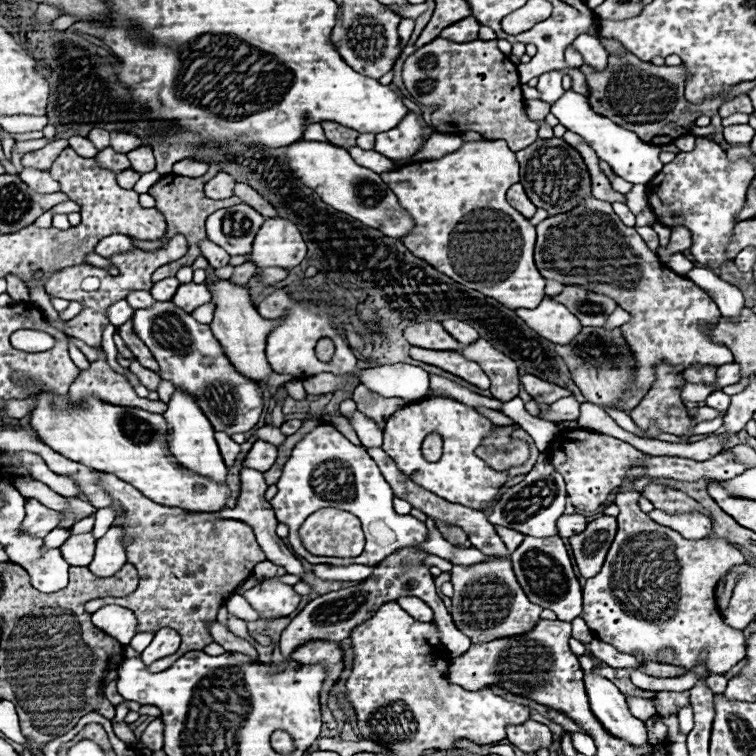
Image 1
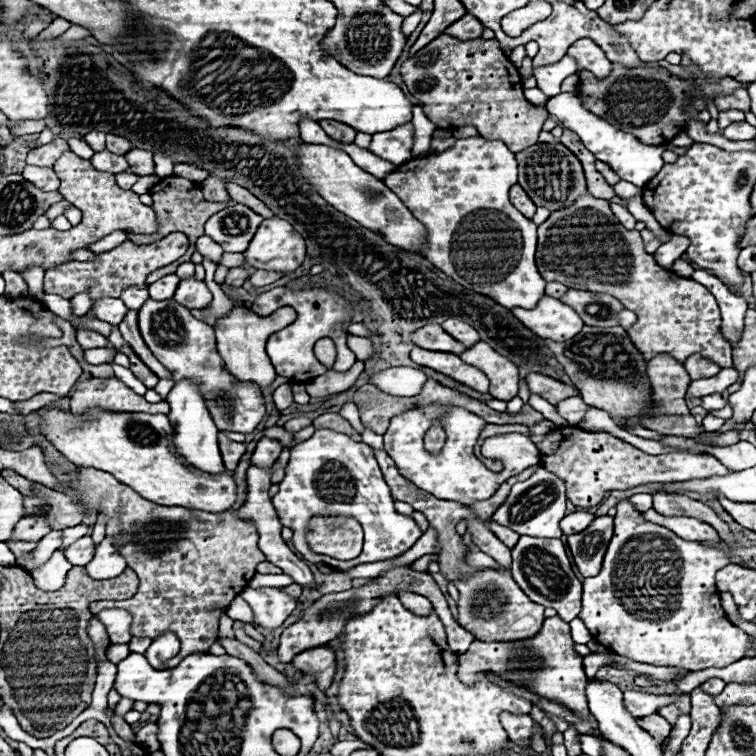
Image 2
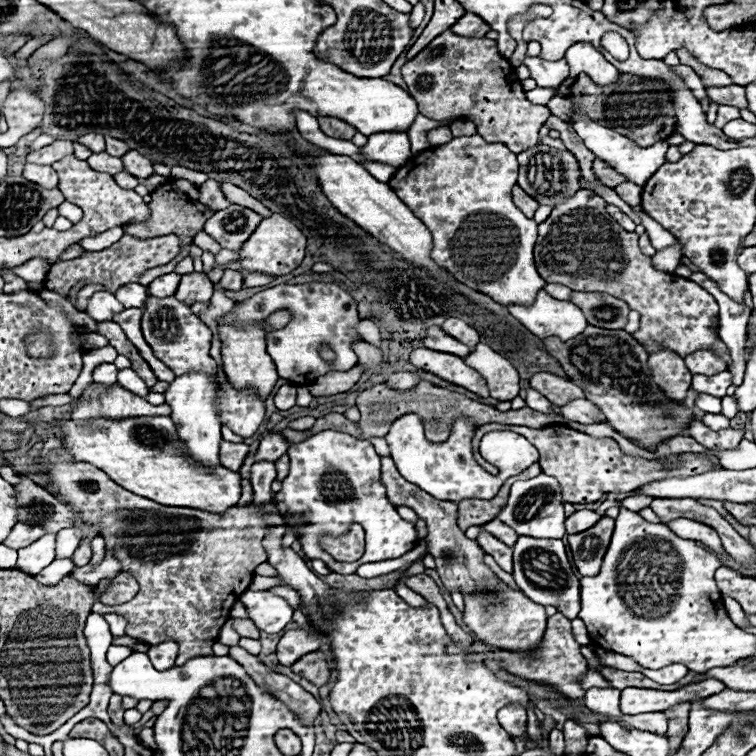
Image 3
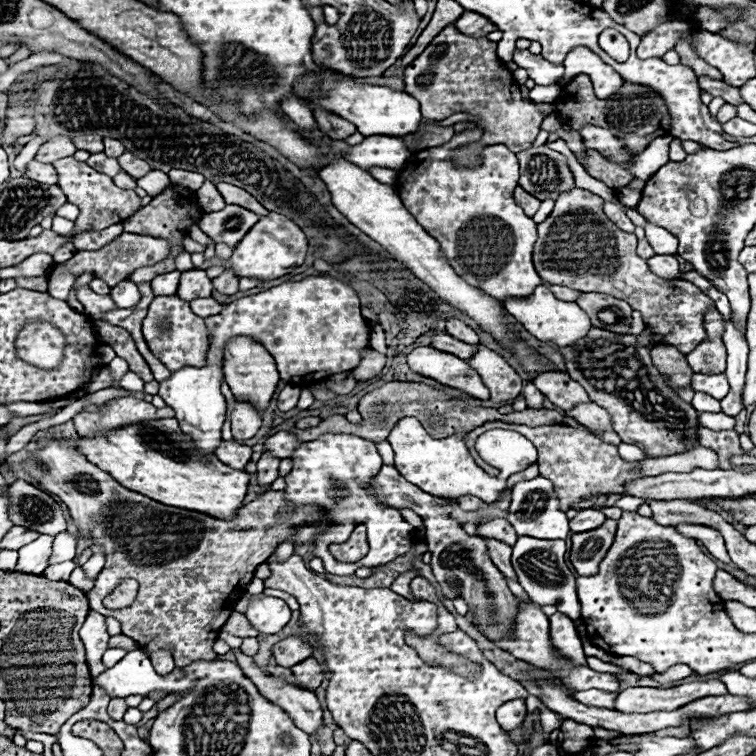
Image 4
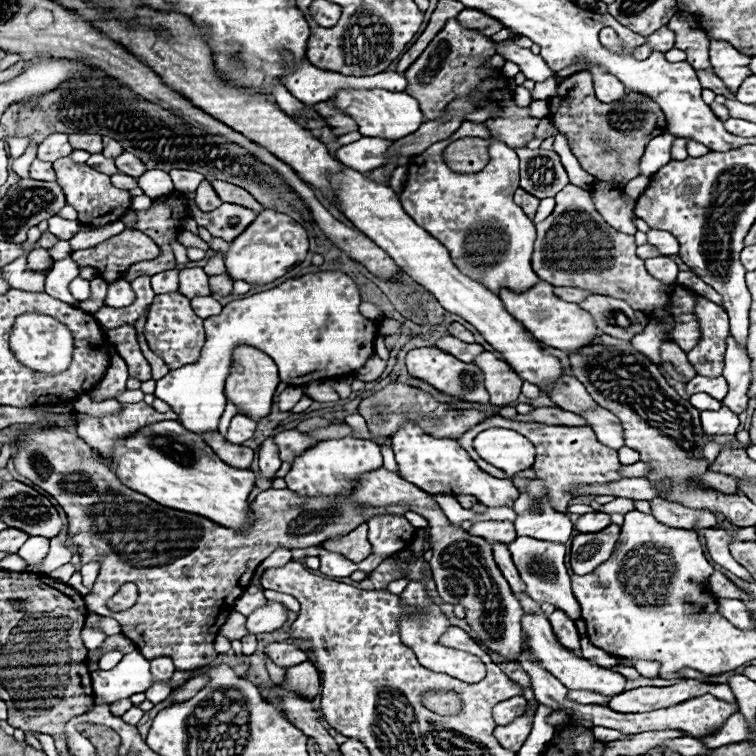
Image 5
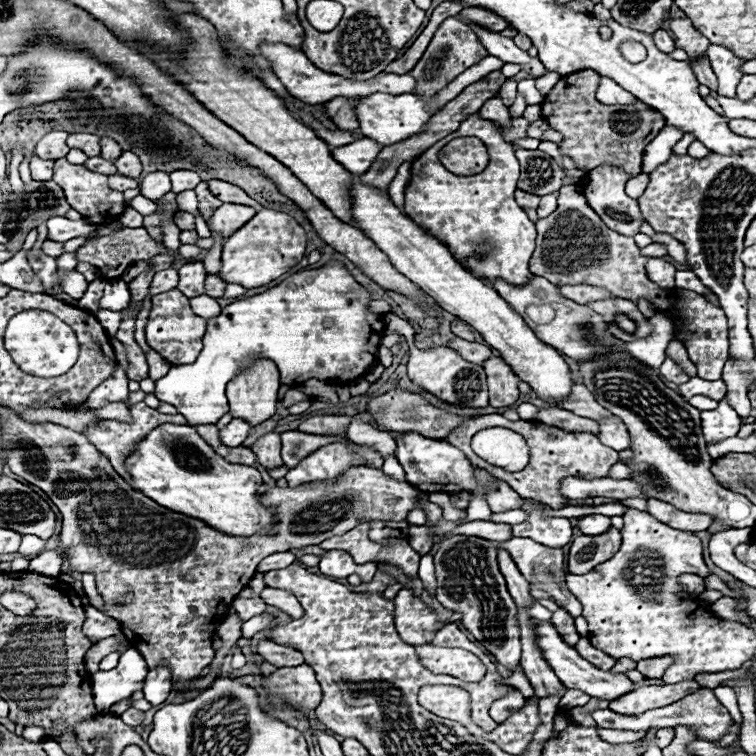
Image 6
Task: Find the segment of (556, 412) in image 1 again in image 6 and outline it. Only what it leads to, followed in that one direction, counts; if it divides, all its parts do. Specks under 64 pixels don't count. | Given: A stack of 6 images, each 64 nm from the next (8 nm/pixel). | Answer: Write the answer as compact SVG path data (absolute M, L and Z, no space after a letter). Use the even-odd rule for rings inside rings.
M614 416L614 420L600 420L600 440L602 444L622 452L630 448L630 434L626 430L626 426L622 424L622 420L618 420Z

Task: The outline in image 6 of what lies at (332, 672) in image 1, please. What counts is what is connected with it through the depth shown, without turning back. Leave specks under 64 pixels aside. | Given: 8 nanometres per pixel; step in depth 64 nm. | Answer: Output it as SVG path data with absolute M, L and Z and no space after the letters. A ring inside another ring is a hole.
M302 664L294 668L278 668L262 680L266 692L264 710L292 710L298 718L306 718L322 700L322 688L312 666Z

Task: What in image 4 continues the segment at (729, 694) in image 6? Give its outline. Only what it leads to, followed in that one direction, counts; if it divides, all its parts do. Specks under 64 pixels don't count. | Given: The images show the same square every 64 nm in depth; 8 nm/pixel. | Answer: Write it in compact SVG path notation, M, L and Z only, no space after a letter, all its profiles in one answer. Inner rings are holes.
M720 680L688 682L674 688L626 688L618 692L614 708L618 712L656 712L670 710L698 700L702 696L726 696L728 690Z

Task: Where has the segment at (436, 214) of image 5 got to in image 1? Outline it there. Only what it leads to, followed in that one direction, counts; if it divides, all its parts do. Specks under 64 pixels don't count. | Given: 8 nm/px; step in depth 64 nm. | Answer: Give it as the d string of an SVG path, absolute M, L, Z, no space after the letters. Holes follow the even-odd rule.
M504 140L462 142L456 152L450 152L438 160L412 162L394 172L384 172L382 180L390 186L402 208L406 208L416 222L414 232L404 240L404 246L414 256L426 260L438 272L450 276L462 286L496 298L510 310L536 308L540 304L546 280L534 266L536 226L532 226L528 218L506 202L506 190L518 182L518 162Z

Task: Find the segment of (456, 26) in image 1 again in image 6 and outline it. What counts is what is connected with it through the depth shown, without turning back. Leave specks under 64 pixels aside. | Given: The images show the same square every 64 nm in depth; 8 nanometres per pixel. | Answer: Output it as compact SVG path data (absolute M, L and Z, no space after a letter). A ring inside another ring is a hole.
M464 8L458 14L458 18L470 20L472 24L482 24L484 28L490 28L492 32L502 32L504 28L508 28L508 22L502 16L498 16L486 8Z

